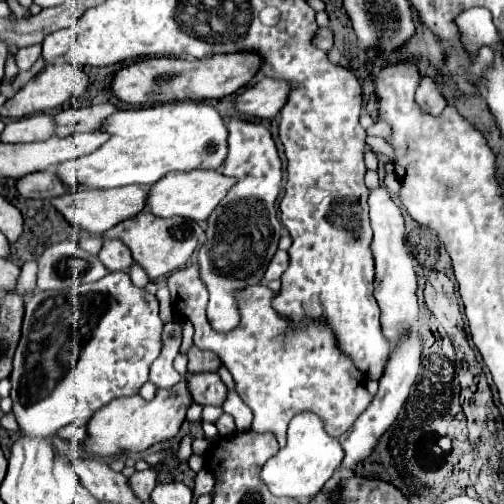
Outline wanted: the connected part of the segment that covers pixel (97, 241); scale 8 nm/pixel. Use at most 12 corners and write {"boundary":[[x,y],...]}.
{"boundary":[[101,236],[81,238],[79,244],[91,254],[99,254],[103,246]]}

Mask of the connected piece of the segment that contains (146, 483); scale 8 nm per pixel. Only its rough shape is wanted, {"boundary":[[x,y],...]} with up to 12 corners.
{"boundary":[[135,472],[129,478],[133,492],[147,500],[157,486],[157,472]]}

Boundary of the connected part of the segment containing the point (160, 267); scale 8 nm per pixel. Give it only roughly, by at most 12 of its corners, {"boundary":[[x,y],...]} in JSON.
{"boundary":[[143,210],[103,234],[121,240],[149,280],[181,268],[195,222]]}

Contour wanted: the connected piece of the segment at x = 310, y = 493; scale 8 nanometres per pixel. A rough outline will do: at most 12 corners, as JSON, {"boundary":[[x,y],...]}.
{"boundary":[[301,412],[259,476],[273,496],[307,500],[341,464],[339,440]]}

